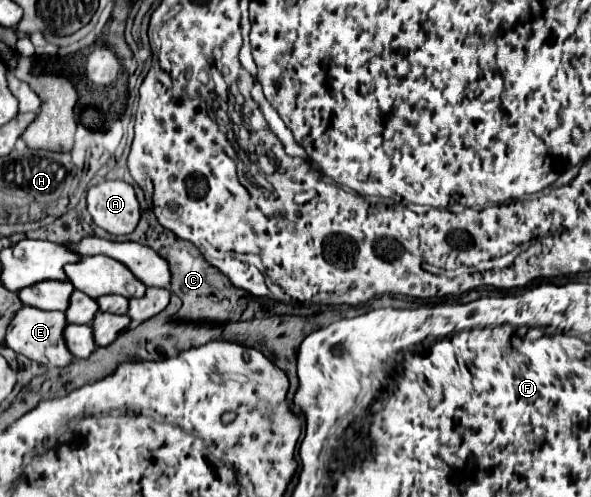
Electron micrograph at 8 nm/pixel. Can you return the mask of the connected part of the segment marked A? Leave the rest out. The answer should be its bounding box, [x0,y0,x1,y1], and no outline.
[88,181,140,235]

